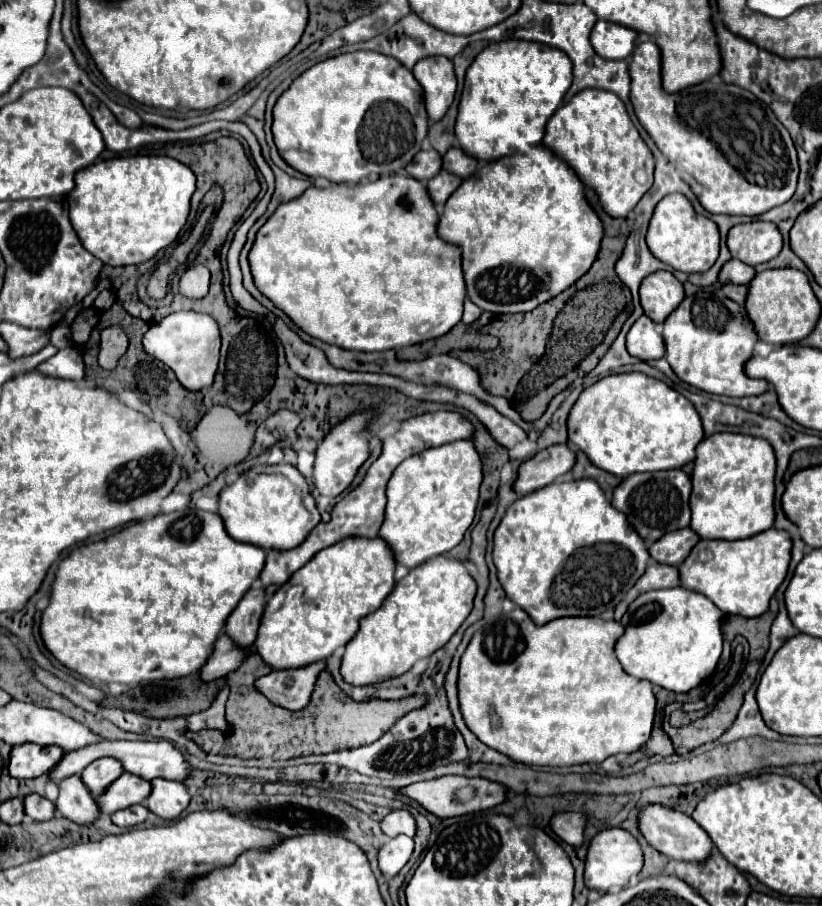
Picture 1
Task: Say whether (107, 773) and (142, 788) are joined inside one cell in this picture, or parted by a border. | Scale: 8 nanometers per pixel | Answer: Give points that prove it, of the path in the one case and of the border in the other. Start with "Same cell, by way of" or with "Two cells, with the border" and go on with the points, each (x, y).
Two cells, with the border (97, 799), (125, 771)

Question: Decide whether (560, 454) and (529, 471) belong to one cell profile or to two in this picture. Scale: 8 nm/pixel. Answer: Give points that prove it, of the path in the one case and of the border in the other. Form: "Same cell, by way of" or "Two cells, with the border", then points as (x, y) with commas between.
Same cell, by way of (547, 464)

